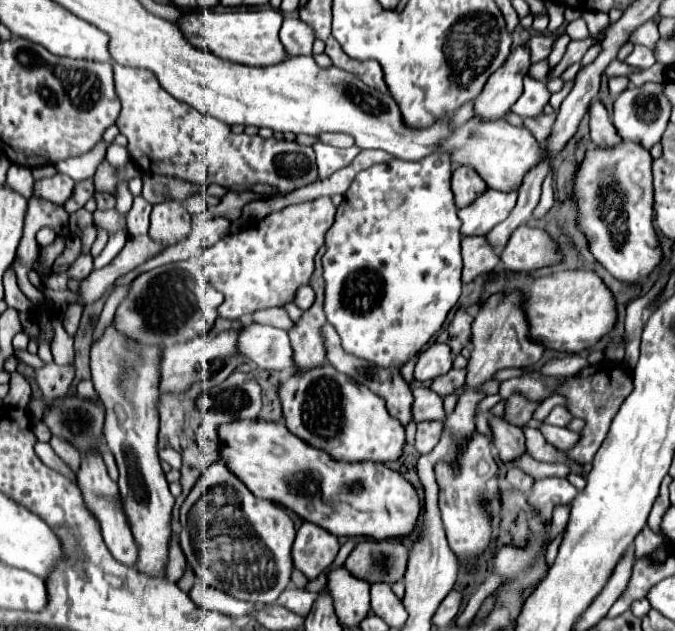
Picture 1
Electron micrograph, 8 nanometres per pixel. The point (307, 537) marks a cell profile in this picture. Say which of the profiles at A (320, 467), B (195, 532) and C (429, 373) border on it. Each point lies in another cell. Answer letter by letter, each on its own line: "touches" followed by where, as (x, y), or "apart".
A: touches (324, 528)
B: touches (291, 548)
C: apart

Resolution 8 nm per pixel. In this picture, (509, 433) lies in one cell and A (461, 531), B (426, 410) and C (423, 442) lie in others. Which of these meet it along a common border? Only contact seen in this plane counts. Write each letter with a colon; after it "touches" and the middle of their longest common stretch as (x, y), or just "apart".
A: touches (493, 450)
B: apart
C: apart

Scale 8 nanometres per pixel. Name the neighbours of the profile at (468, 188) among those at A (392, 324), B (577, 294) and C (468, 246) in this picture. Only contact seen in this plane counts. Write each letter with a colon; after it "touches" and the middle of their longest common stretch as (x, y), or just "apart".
A: touches (451, 188)
B: apart
C: apart

